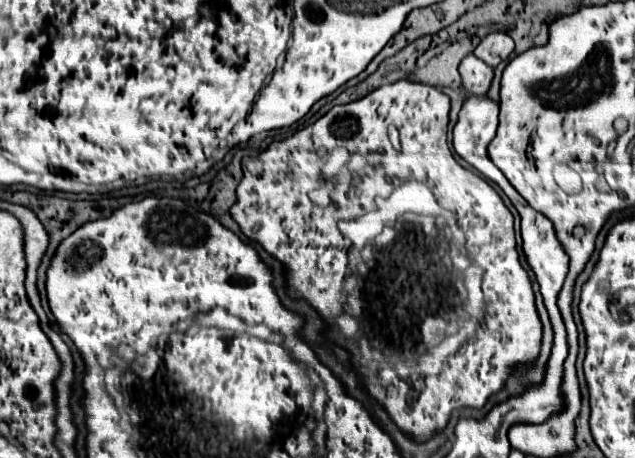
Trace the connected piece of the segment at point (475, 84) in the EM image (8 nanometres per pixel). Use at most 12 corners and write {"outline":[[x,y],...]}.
{"outline":[[467,55],[459,65],[463,87],[471,95],[487,95],[493,69]]}

